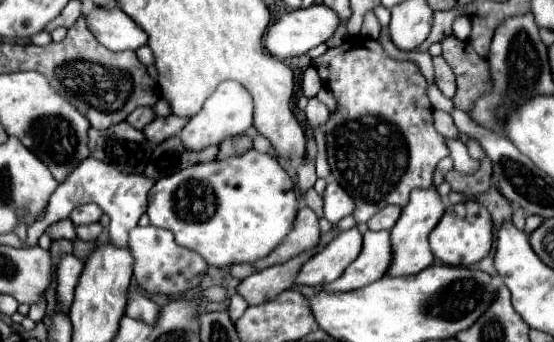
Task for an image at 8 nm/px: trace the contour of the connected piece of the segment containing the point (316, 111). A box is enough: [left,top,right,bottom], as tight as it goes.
[306,97,328,127]

